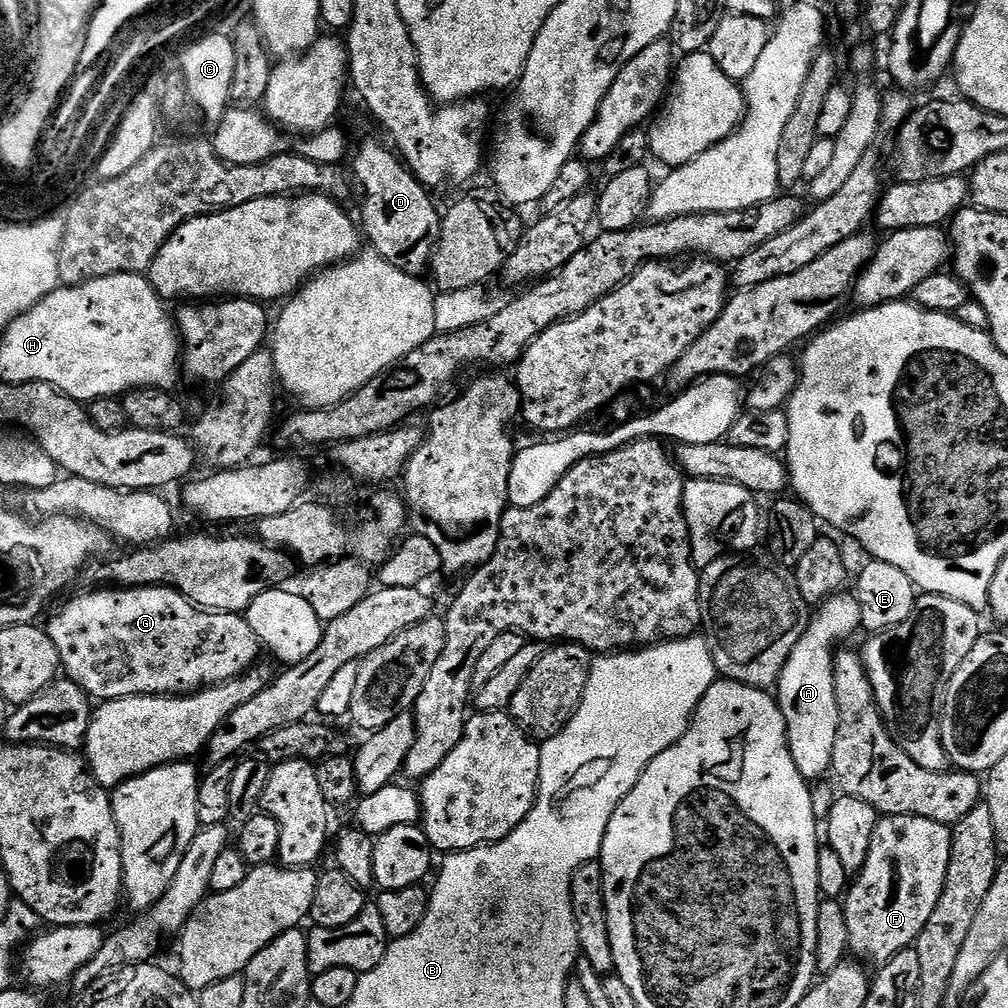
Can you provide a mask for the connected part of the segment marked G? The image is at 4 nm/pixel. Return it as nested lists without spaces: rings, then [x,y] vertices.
[[[159,584],[145,588],[100,586],[88,591],[92,592],[84,592],[58,609],[46,623],[46,631],[50,642],[54,642],[54,650],[58,650],[63,675],[93,701],[131,696],[183,696],[236,680],[257,667],[262,645],[243,615],[198,608],[176,588]]]

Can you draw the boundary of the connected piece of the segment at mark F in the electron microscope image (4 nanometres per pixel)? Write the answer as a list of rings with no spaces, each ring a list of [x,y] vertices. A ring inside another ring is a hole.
[[[885,816],[877,819],[874,838],[870,842],[870,854],[854,879],[849,883],[842,903],[846,914],[849,949],[865,961],[873,960],[882,965],[904,948],[911,948],[922,934],[942,890],[946,886],[946,870],[950,870],[952,853],[952,828],[942,822],[917,816]]]

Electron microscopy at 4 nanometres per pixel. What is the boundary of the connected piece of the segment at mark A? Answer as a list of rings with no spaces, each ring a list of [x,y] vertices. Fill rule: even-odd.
[[[851,591],[837,592],[825,600],[809,619],[806,634],[802,634],[798,646],[790,650],[790,658],[786,658],[786,666],[782,666],[782,674],[774,685],[774,695],[786,722],[794,766],[798,766],[809,782],[819,781],[824,775],[827,777],[832,767],[834,738],[838,738],[840,725],[834,690],[834,662],[838,649],[843,645],[840,643],[861,631],[861,618],[862,610]]]

